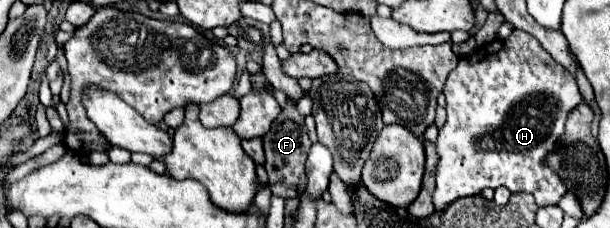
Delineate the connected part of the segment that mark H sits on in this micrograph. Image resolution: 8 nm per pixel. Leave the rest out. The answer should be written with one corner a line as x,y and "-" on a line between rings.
515,29
511,33
509,39
505,41
491,41
483,47
477,49
475,55
469,55
469,57
461,57
459,59
459,65
449,73
447,77
447,83
443,87
443,93
447,97
447,121
445,125
441,127
439,131
439,137
437,137
437,153
439,153
439,165
437,165
437,187
435,187
435,207
437,211
445,209
447,203
459,199
459,197
469,197
469,195
479,195
485,187
491,187
491,189
497,189
497,187
507,187
511,193
519,193
519,191
525,191
525,193
531,193
535,199
537,199
537,205
539,207
547,207
547,205
557,205
559,199
567,193
563,181
559,179
559,175
555,171
551,171
549,167
543,165
543,157
553,149
555,141
563,135
563,125
565,125
565,119
567,119
567,113
571,109
575,109
575,105
579,105
583,99
581,99
581,93
577,89
577,83
575,83
575,77
571,77
571,73
567,73
541,45
539,41
535,41
535,37
531,37
529,33
523,33
519,29

